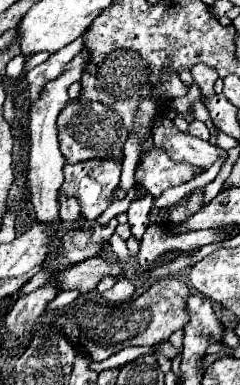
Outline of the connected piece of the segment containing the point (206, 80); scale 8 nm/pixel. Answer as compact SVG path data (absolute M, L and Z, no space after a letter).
M200 64L200 66L192 66L190 72L192 72L194 84L200 88L202 96L204 96L204 98L212 98L212 96L216 94L216 92L214 92L214 82L216 82L218 74L216 74L212 68L204 66L204 64Z

